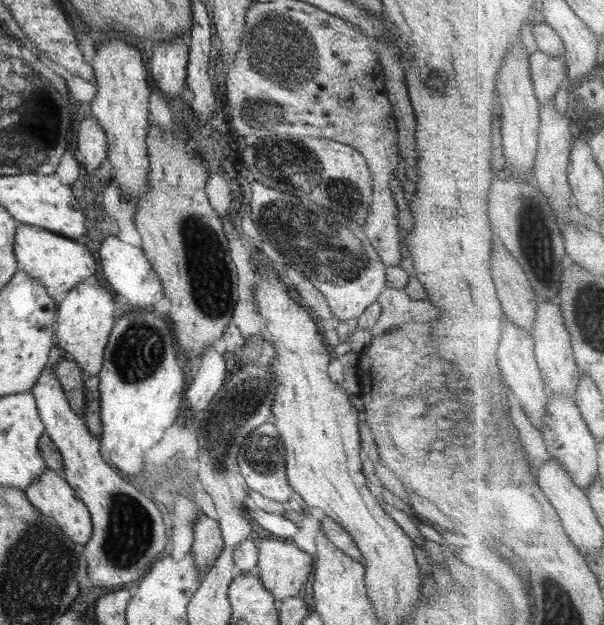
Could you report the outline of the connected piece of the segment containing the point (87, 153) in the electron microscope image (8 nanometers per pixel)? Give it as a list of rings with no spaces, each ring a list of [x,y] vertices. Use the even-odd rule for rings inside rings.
[[[88,117],[80,122],[78,128],[78,152],[84,156],[84,172],[93,172],[106,160],[108,137],[96,117]]]

